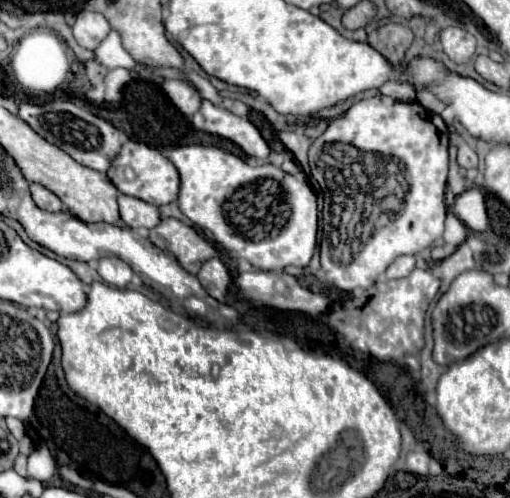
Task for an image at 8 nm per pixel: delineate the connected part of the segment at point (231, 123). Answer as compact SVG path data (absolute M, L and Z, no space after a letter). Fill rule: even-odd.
M208 100L202 102L202 108L194 114L192 124L202 132L236 142L248 156L258 160L266 160L270 154L270 146L248 118L240 118L222 106L214 106Z

